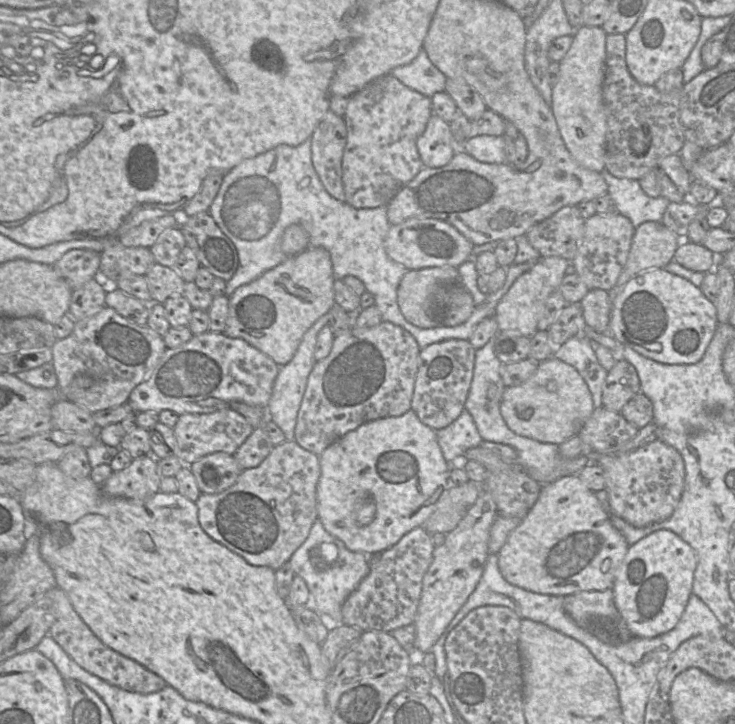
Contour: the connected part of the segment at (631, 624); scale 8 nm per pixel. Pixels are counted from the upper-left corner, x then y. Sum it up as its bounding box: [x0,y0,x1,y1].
[611,529,697,637]

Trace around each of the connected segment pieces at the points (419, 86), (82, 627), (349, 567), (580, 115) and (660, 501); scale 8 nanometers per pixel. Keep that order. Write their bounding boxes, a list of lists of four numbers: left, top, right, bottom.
[[389,47,447,97],[44,587,167,693],[288,518,369,622],[551,26,607,172],[596,439,684,527]]

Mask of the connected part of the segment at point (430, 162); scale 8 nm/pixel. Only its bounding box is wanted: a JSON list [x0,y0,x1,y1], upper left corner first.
[416,113,458,168]

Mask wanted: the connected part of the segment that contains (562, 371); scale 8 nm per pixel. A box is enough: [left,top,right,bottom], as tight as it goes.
[500,357,593,445]

